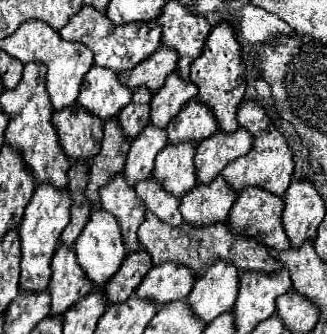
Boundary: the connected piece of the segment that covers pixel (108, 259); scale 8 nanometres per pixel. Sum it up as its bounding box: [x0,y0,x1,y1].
[74,207,126,285]

